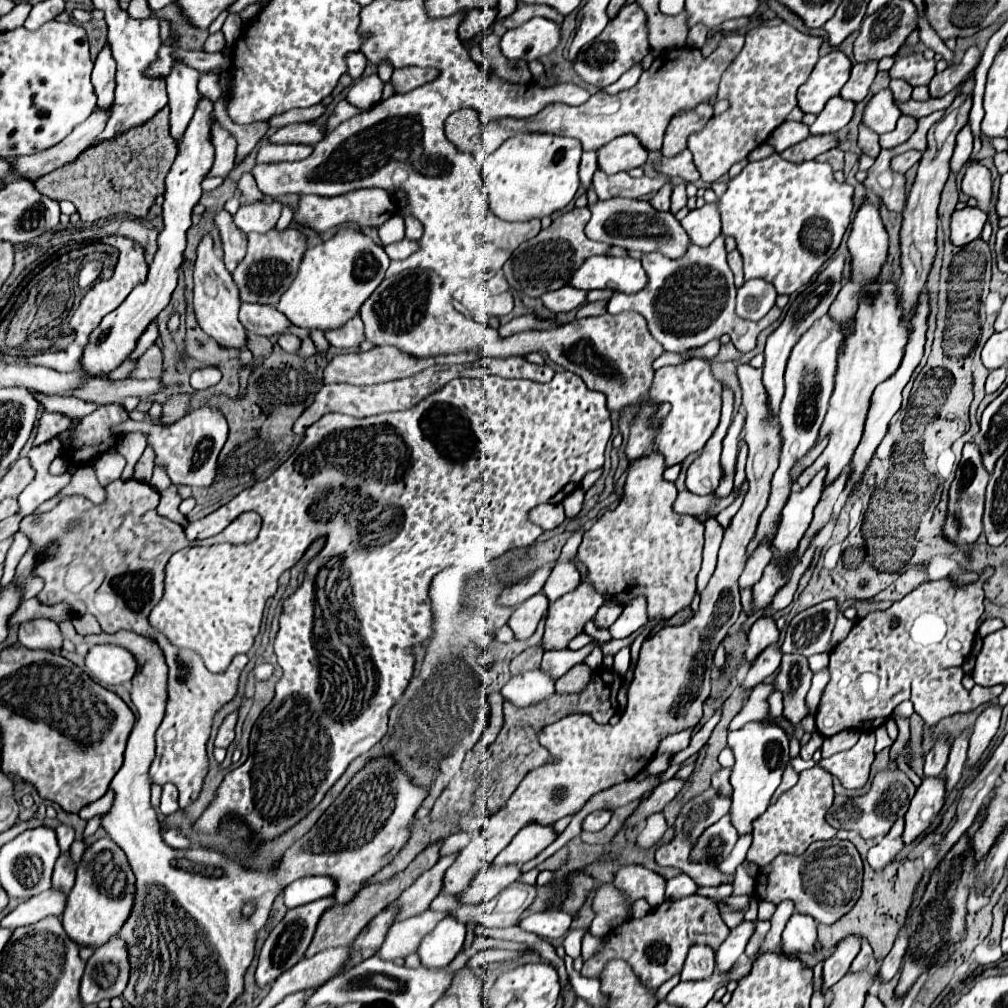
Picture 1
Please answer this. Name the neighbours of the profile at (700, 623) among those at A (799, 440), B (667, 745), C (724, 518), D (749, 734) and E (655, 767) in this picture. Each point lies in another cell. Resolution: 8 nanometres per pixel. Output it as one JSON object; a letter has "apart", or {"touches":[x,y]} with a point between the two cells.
{"A":{"touches":[770,486]},"B":{"touches":[670,733]},"C":{"touches":[737,511]},"D":"apart","E":{"touches":[649,761]}}

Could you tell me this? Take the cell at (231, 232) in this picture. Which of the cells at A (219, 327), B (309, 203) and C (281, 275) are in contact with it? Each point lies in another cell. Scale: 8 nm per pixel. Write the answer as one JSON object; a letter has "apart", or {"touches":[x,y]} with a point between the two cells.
{"A":{"touches":[225,266]},"B":"apart","C":{"touches":[245,254]}}

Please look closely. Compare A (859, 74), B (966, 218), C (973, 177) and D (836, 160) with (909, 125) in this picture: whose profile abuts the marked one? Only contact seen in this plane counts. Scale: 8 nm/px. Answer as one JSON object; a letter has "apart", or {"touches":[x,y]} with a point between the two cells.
{"A":"apart","B":"apart","C":"apart","D":"apart"}

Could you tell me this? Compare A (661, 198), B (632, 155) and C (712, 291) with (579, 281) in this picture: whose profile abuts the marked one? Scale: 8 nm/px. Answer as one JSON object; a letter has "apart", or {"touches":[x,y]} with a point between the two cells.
{"A":"apart","B":"apart","C":{"touches":[645,284]}}

